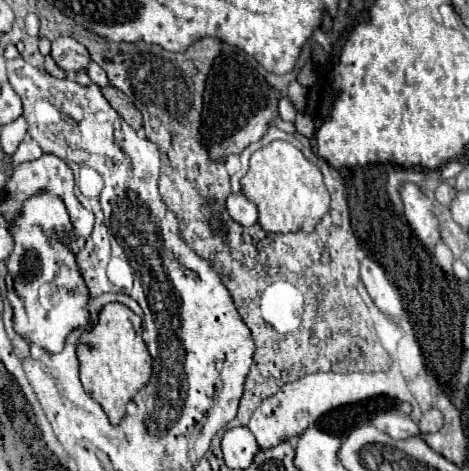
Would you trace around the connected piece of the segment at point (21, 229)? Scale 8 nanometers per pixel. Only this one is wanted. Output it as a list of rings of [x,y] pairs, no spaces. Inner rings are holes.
[[[48,192],[32,196],[30,200],[24,202],[22,216],[14,220],[14,226],[12,226],[14,250],[6,260],[6,266],[8,266],[6,284],[8,284],[8,300],[14,308],[14,326],[34,346],[40,346],[48,352],[60,352],[64,348],[66,336],[74,328],[88,324],[88,300],[90,300],[84,280],[76,266],[76,256],[62,242],[58,242],[56,230],[70,230],[70,220],[68,220],[64,202]]]

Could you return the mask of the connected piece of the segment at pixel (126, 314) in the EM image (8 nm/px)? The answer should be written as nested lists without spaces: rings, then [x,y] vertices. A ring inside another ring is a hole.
[[[106,304],[100,310],[98,322],[78,338],[76,356],[84,390],[104,408],[110,422],[118,424],[126,414],[126,404],[142,386],[146,386],[152,374],[152,358],[142,340],[140,316],[124,304]]]

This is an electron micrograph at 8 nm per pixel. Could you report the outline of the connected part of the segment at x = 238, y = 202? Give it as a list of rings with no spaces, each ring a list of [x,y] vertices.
[[[230,194],[226,208],[230,216],[242,226],[254,226],[258,222],[258,206],[252,204],[244,194]]]

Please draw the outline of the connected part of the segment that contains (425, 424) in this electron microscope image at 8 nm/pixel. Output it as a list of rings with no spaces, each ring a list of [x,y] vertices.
[[[436,408],[428,410],[428,412],[420,418],[420,422],[418,422],[418,426],[420,426],[420,432],[422,432],[422,434],[434,434],[434,432],[438,432],[438,430],[442,428],[442,424],[444,424],[442,412],[440,412],[440,410],[436,410]]]

